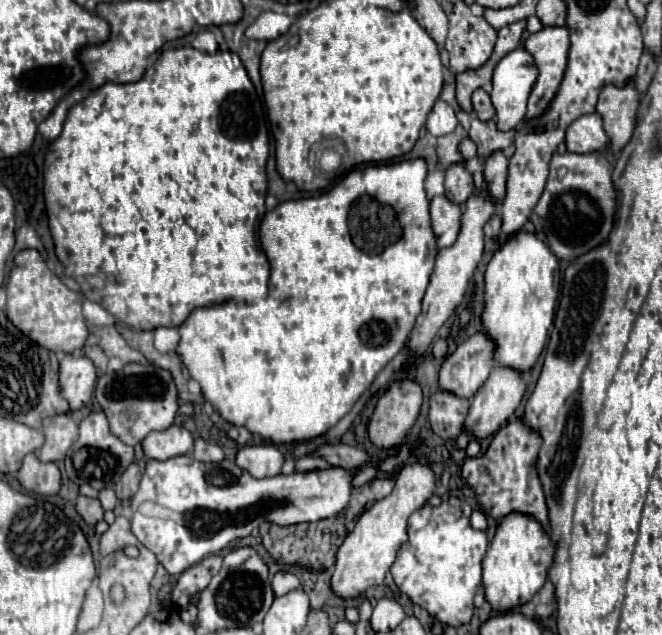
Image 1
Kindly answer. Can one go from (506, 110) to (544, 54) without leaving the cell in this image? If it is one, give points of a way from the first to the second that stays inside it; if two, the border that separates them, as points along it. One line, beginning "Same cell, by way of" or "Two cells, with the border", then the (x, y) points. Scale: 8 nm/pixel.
Two cells, with the border (523, 44), (527, 52), (534, 56), (539, 69), (539, 77), (529, 98), (526, 119)

